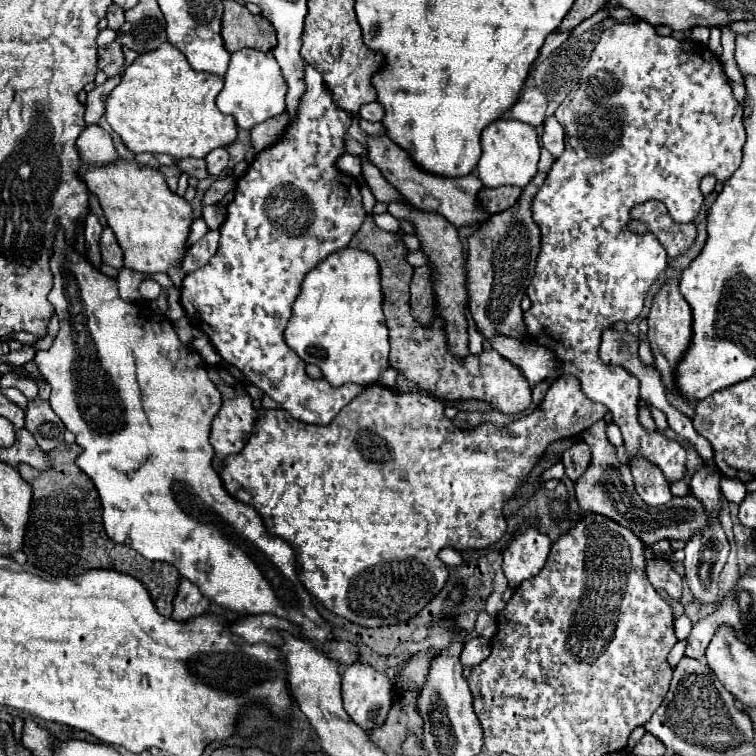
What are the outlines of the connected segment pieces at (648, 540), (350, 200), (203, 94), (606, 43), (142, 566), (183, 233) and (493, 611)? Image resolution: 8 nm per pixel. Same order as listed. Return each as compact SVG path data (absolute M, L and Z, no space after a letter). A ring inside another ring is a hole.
M605 421L593 423L589 429L581 433L581 439L591 447L593 459L585 475L575 483L577 491L577 501L587 513L599 513L603 517L613 519L615 523L627 527L633 531L647 547L653 547L653 543L661 539L681 539L687 541L693 533L701 531L707 523L707 513L703 505L693 497L673 497L669 503L661 507L649 507L635 491L633 481L631 481L631 469L625 463L619 463L615 459L615 447L607 441L605 435Z
M305 65L305 85L307 91L303 95L297 121L285 129L283 139L257 153L245 175L239 177L235 199L229 203L227 219L219 229L219 249L205 267L185 275L181 287L181 305L191 323L209 335L217 353L227 363L235 365L253 385L277 401L291 417L311 425L325 425L365 387L333 387L327 381L315 381L307 377L305 363L285 345L283 329L287 327L291 305L307 271L311 271L331 253L349 245L351 237L365 219L365 209L357 181L335 167L337 157L345 153L343 137L351 119L333 103L321 73L317 73L311 65Z
M163 43L155 51L139 55L125 69L121 83L107 97L105 119L111 125L111 129L123 139L125 147L133 153L167 153L173 159L203 159L209 151L225 147L237 137L235 121L229 115L223 115L215 105L215 99L221 89L223 81L219 77L191 69L191 65L185 61L185 55L181 55L177 47L173 47L171 43Z
M637 21L637 23L619 23L619 25L615 25L615 27L611 27L611 29L605 29L605 31L603 31L603 35L601 35L599 43L597 43L597 45L595 45L595 49L593 49L591 61L587 63L587 67L585 67L585 71L583 71L583 77L581 77L581 81L579 81L579 87L573 91L573 95L569 95L569 97L567 97L567 101L563 101L563 103L559 105L559 109L555 111L555 117L557 117L557 121L559 121L559 123L563 125L563 129L565 129L565 151L563 151L563 155L553 163L553 167L551 167L551 171L549 171L549 175L547 175L547 179L545 179L545 185L539 189L539 193L533 197L533 203L531 203L533 221L535 221L535 223L539 225L539 229L541 229L541 251L539 251L539 257L537 257L535 277L531 279L531 283L529 283L529 287L527 287L527 295L529 295L529 299L531 299L531 303L533 303L533 305L531 305L531 309L529 309L529 311L525 311L525 313L523 313L525 331L527 331L527 335L529 335L533 341L537 341L539 345L543 345L543 347L547 347L547 349L551 349L551 351L555 353L555 359L561 363L561 365L557 365L557 367L559 367L559 375L555 375L555 379L557 379L557 377L561 377L561 375L575 375L575 377L581 381L581 389L583 389L583 393L585 393L591 401L597 401L597 403L607 405L607 409L609 409L609 411L611 411L611 415L613 415L613 423L621 429L623 443L625 443L625 457L627 457L627 465L631 465L631 461L633 461L633 459L645 459L645 461L649 461L651 465L655 465L655 467L659 467L659 469L663 471L663 475L665 475L667 483L681 481L681 479L685 477L685 473L687 473L687 467L685 467L687 453L685 453L683 445L681 445L681 443L677 443L677 441L673 441L673 439L667 439L667 437L665 437L665 435L661 435L659 431L647 431L647 429L643 429L643 427L641 427L641 423L639 423L639 419L637 419L637 409L639 409L639 381L637 381L637 377L633 377L633 375L631 375L629 371L625 371L623 367L611 367L611 365L605 365L605 363L599 359L599 341L601 341L601 333L603 333L603 329L607 329L607 327L615 325L615 323L617 323L617 321L621 321L621 319L627 319L627 323L629 323L629 321L633 321L633 319L637 319L637 317L639 317L639 313L641 313L641 309L643 309L643 299L645 299L645 295L647 295L647 291L649 291L651 283L653 283L653 281L657 279L657 275L659 275L661 271L665 271L665 267L667 267L667 253L665 253L665 249L652 233L639 235L627 229L627 225L629 225L629 221L631 221L629 211L631 211L635 205L639 205L639 203L645 203L645 201L657 199L657 201L663 201L663 203L667 205L667 209L669 209L669 213L671 213L671 217L673 217L675 221L679 221L679 223L689 223L689 221L693 221L693 217L699 213L699 207L701 207L701 203L703 203L703 195L701 195L701 191L699 191L699 181L701 181L707 173L713 173L719 181L725 181L725 179L729 179L729 177L733 175L733 171L741 165L741 149L743 149L743 145L745 145L745 129L743 129L743 119L741 119L741 117L743 117L743 105L733 97L733 91L731 91L731 85L729 85L729 81L727 81L727 77L725 77L725 73L723 73L723 67L721 67L721 63L717 61L717 57L709 51L709 47L707 47L707 45L697 43L697 41L691 41L691 39L677 41L675 37L661 37L661 35L657 35L657 31L653 29L653 25L649 25L649 23L645 23L645 21Z
M67 445L65 451L51 451L49 457L53 459L53 469L41 473L29 465L17 467L19 475L33 487L29 523L21 549L27 555L27 563L53 577L75 577L95 567L127 573L147 587L157 611L169 617L171 603L179 587L177 569L169 563L149 561L141 553L107 537L101 523L101 503L97 489L91 479L75 465L75 457L79 453L79 445Z
M119 157L117 161L101 167L89 165L83 173L83 181L103 207L105 219L125 253L125 267L153 275L167 271L185 257L185 243L191 227L191 207L183 197L169 191L163 175L157 169Z
M507 587L503 593L497 593L497 591L491 593L489 599L487 599L487 607L485 607L485 611L487 611L489 615L495 617L495 615L507 605L507 601L511 599L511 595L513 595L513 589L509 589L509 587Z

